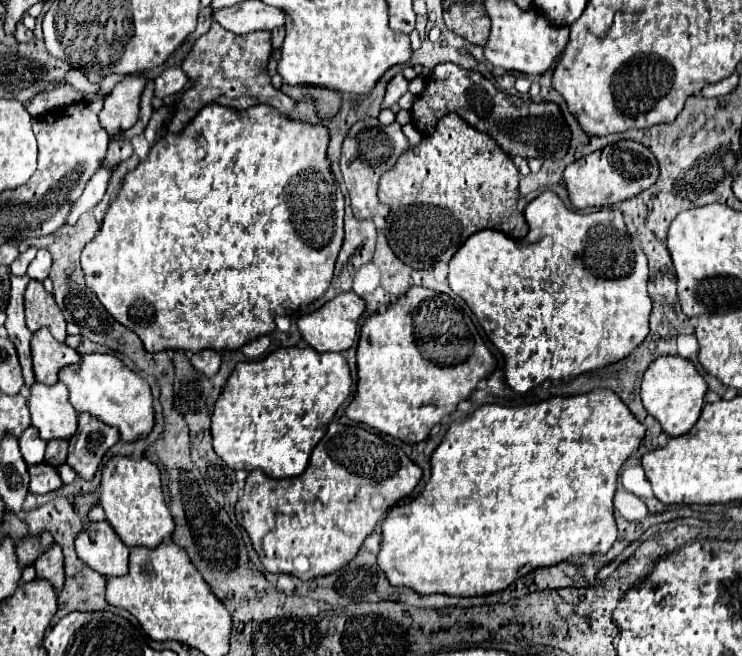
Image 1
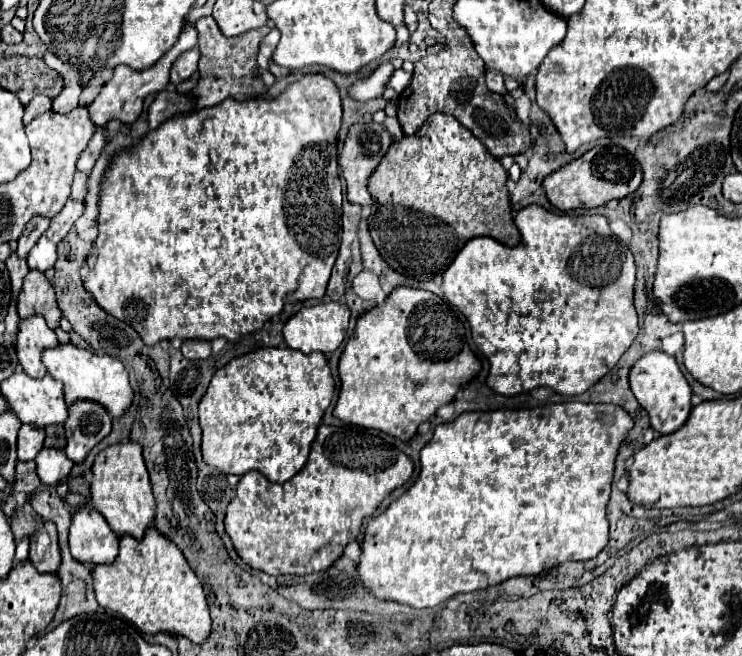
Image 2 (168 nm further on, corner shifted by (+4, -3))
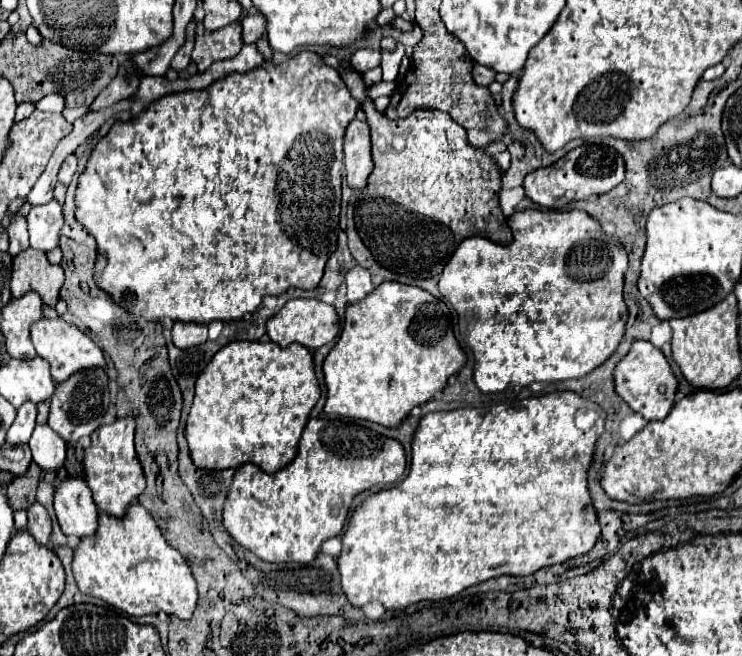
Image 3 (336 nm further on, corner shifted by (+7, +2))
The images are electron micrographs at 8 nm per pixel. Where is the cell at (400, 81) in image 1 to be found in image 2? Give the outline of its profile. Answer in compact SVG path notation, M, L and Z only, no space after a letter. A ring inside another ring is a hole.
M385 62L381 64L369 78L361 80L361 82L355 82L349 90L349 96L355 98L355 100L375 100L375 98L381 98L385 88L389 86L389 80L391 80L391 74L393 74L393 64L391 62Z

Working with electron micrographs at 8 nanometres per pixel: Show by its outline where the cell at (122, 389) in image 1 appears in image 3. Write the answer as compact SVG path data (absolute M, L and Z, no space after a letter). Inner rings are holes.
M46 317L38 319L30 327L30 337L32 337L36 353L50 363L52 377L54 377L56 383L66 381L76 371L82 371L82 369L88 369L88 367L102 367L104 365L102 349L92 341L92 337L88 337L76 325L64 321L62 317L58 317L58 319L46 319Z

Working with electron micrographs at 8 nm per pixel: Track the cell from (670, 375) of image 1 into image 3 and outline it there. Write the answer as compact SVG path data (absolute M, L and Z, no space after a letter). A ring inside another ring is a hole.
M634 341L628 355L614 367L614 389L628 403L628 407L640 413L646 421L662 421L674 405L674 393L678 391L678 381L658 347L650 341Z

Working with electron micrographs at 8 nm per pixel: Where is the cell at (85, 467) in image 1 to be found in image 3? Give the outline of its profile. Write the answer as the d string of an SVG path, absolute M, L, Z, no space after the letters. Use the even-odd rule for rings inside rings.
M90 367L90 371L78 371L78 375L72 375L66 379L66 383L58 383L56 391L50 399L50 417L48 425L68 443L76 443L84 435L92 435L106 413L110 405L110 393L108 393L108 375L104 367Z

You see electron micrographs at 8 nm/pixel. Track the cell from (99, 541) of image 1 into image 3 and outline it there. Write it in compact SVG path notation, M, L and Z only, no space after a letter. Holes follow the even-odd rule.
M66 477L54 491L54 511L64 535L88 537L98 527L98 507L82 477Z

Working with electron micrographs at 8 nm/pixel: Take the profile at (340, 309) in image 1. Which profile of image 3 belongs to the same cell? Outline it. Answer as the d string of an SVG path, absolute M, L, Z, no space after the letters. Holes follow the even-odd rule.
M292 299L288 301L276 315L272 315L266 321L266 333L270 337L270 341L278 343L280 347L290 345L290 343L300 343L306 349L314 351L326 343L330 343L340 331L340 319L336 315L334 305L322 303L318 299Z

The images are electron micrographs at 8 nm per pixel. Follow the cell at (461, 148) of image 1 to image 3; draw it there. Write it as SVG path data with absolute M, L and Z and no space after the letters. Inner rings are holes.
M344 63L344 65L340 67L340 75L342 75L344 83L348 85L350 93L352 93L356 99L362 101L362 109L364 109L364 113L366 113L366 117L368 117L368 125L370 125L370 133L372 133L372 159L374 159L374 169L372 169L372 173L370 173L370 177L368 177L366 195L360 193L360 199L358 199L358 205L356 205L356 211L354 211L354 221L356 221L356 227L358 227L358 235L360 235L362 243L372 251L372 255L380 261L382 267L386 267L386 269L390 269L392 273L398 273L398 275L402 275L402 277L410 277L410 283L406 283L406 285L416 285L416 287L426 289L428 293L432 293L432 295L438 297L438 295L440 295L440 293L438 293L438 287L436 287L436 285L438 285L438 277L440 277L440 273L442 273L446 261L452 257L452 253L456 251L456 247L458 247L458 243L460 243L462 239L480 233L482 237L486 237L486 239L490 239L490 241L496 241L496 243L500 243L500 245L508 245L508 243L512 241L510 227L508 227L506 217L502 215L502 209L500 209L500 205L498 205L500 169L494 165L494 161L492 161L486 153L476 151L476 149L472 149L472 147L468 145L466 131L464 131L450 115L446 115L446 113L442 113L442 111L418 109L418 111L410 113L406 119L390 121L388 117L384 117L382 113L378 113L378 111L374 109L374 103L366 97L366 85L364 85L360 73L354 71L350 63Z

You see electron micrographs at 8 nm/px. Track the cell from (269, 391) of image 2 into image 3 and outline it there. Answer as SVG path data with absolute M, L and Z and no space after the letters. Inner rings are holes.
M272 341L228 343L212 357L196 379L196 395L184 429L190 457L196 467L208 471L236 469L242 463L256 463L262 471L276 473L296 457L300 435L318 399L320 387L314 375L312 353L306 347L298 343L280 347Z

